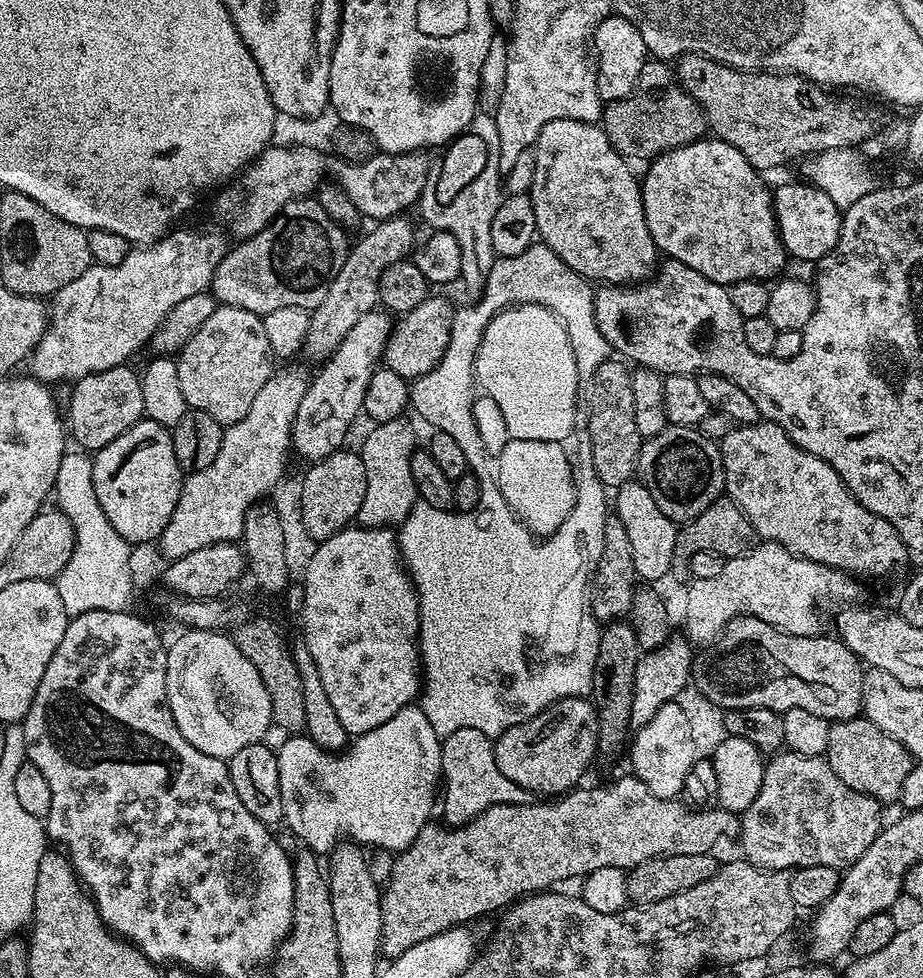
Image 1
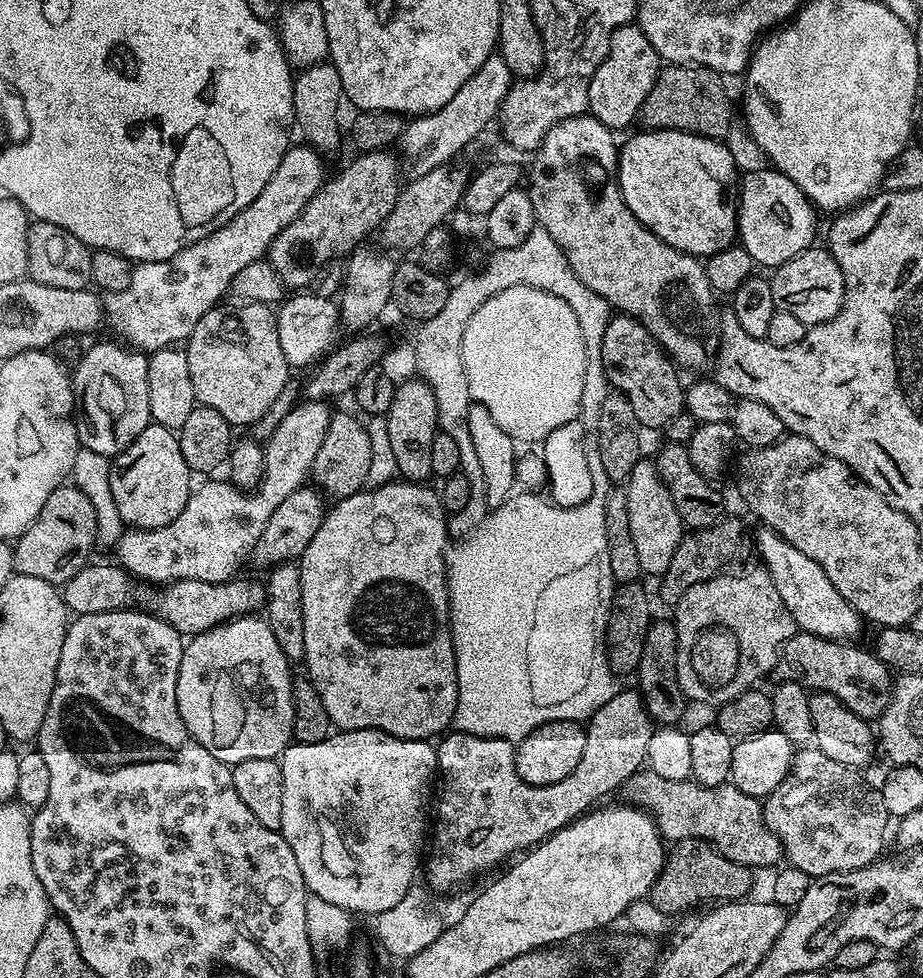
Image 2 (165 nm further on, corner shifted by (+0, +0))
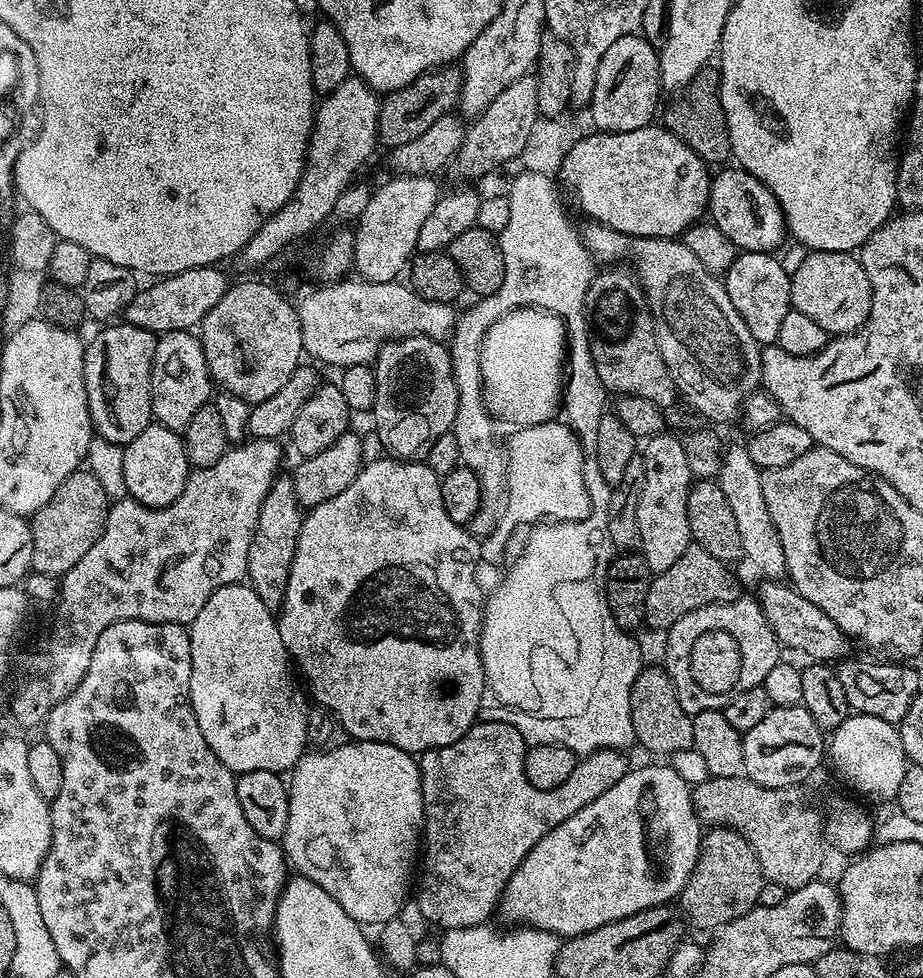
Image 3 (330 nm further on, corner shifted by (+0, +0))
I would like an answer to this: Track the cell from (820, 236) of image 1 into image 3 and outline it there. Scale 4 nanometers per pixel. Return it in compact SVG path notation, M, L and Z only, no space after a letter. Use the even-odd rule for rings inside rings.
M724 166L719 169L720 173L712 176L712 185L708 191L708 207L707 215L710 217L711 223L718 226L718 230L722 230L722 234L726 234L726 238L730 238L730 242L734 242L737 250L746 252L767 252L775 253L776 247L783 240L786 240L786 229L784 226L784 212L778 206L778 202L774 198L774 194L770 194L770 190L762 182L758 182L758 178L754 178L754 174L750 174L746 169L739 166Z

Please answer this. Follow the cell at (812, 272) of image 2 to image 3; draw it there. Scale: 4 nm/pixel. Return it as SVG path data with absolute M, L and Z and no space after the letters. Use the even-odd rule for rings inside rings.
M809 251L800 266L791 273L792 307L807 314L830 336L856 332L869 316L872 291L865 268L849 252Z

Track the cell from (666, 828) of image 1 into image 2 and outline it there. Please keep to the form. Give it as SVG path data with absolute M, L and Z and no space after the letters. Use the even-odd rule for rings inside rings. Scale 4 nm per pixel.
M641 770L625 782L622 796L627 803L649 813L665 841L704 840L712 844L730 862L759 870L771 864L779 865L784 856L780 839L766 826L764 805L750 794L742 794L733 784L702 786L695 780L671 780Z

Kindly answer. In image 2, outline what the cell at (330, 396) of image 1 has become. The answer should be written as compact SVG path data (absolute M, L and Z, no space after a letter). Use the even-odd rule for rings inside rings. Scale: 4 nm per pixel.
M307 399L297 403L267 437L264 444L264 473L258 487L251 491L241 490L224 478L205 479L208 481L201 488L200 485L193 487L182 514L178 514L174 522L157 528L125 531L114 549L119 566L137 581L149 580L157 586L167 586L184 579L222 583L235 577L241 571L239 568L243 562L245 564L251 557L252 547L258 542L262 530L266 530L266 522L270 522L270 514L274 514L274 510L278 510L278 506L282 506L282 502L290 498L294 490L305 487L314 466L314 458L318 458L318 449L322 447L322 438L326 438L326 426L330 424L332 413L333 409L323 400Z

